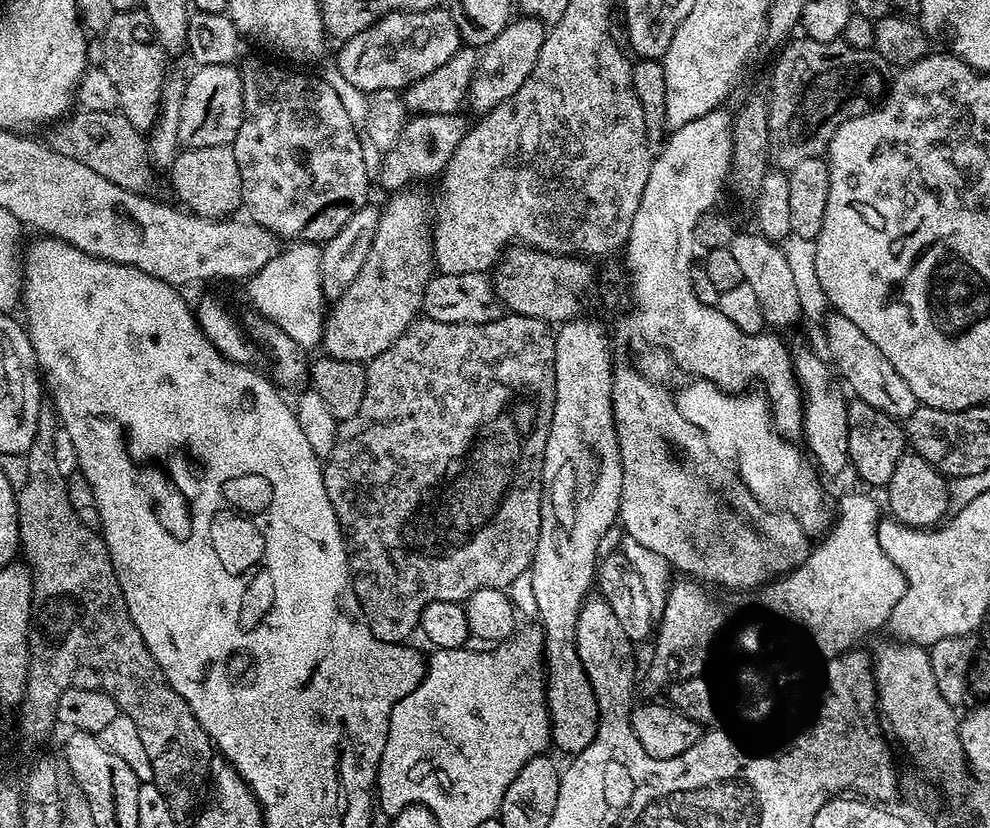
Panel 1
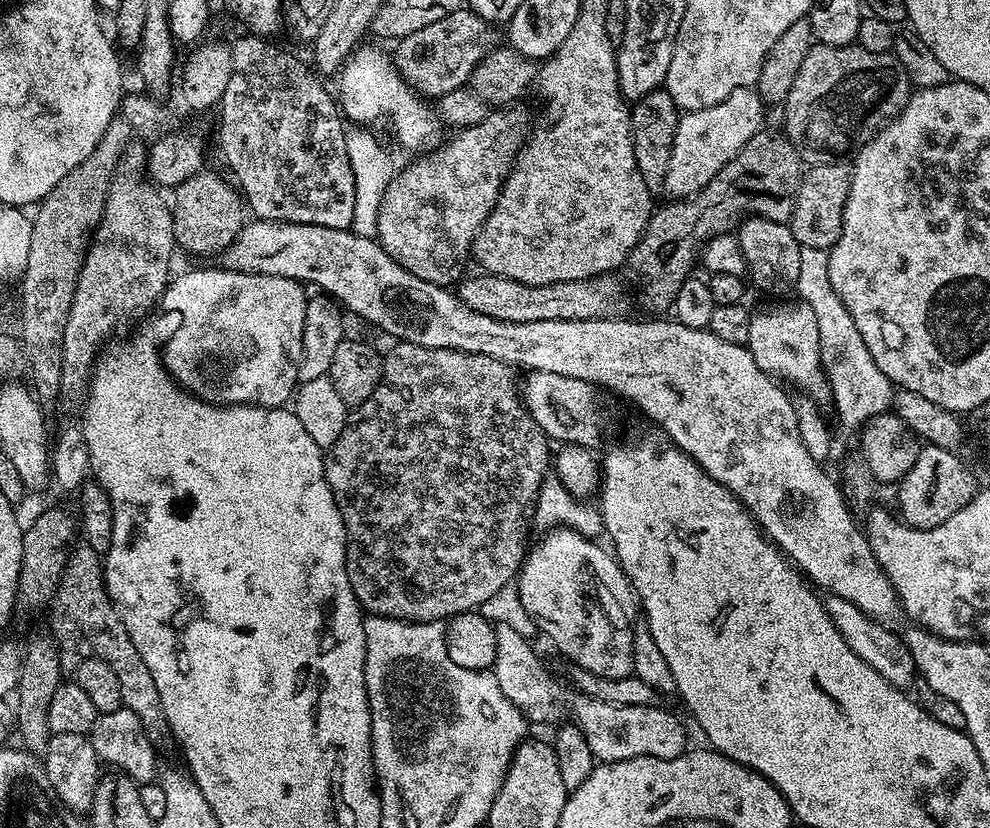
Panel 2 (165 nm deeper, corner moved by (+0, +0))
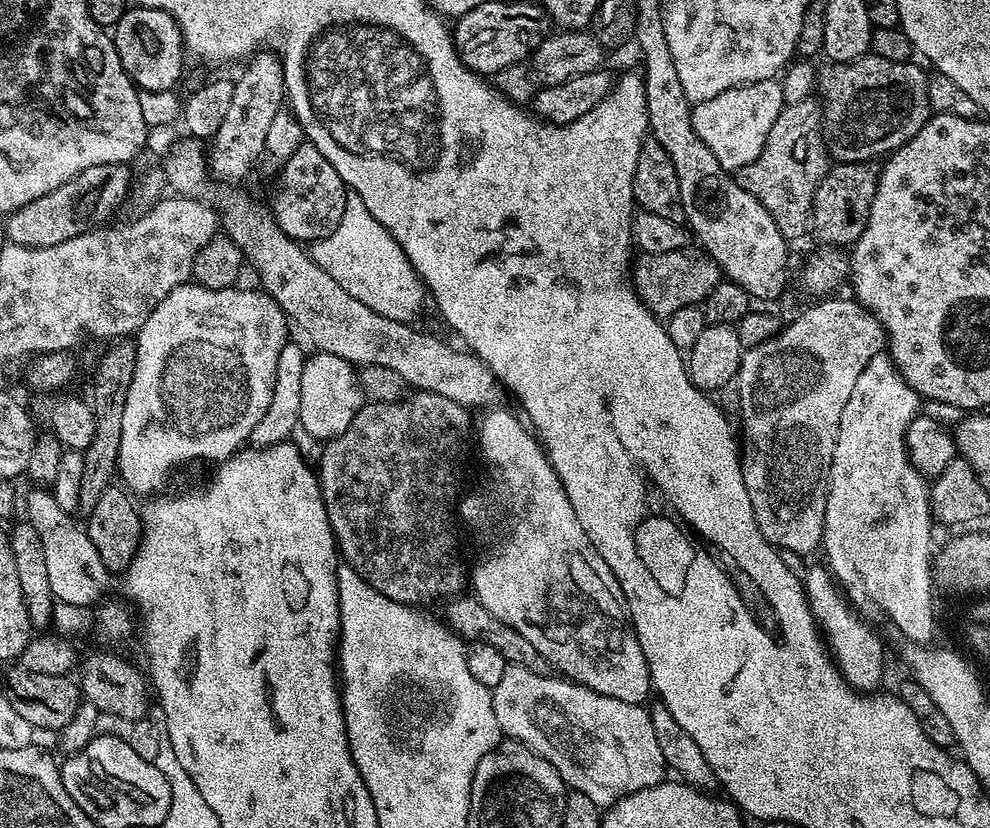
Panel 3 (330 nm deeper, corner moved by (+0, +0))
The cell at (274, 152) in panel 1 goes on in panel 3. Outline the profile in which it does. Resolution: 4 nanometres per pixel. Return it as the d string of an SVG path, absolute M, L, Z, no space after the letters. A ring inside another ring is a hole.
M307 142L294 150L294 154L279 170L280 177L272 192L272 220L294 241L311 242L326 238L326 234L330 234L334 226L342 222L342 210L346 210L346 198L350 194L338 170L334 170L334 166L322 158L322 153Z

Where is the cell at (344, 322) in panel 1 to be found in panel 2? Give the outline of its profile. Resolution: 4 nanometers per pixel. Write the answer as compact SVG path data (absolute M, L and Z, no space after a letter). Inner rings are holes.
M504 106L499 110L489 111L478 126L459 129L452 141L441 143L439 147L415 157L413 164L393 175L386 194L382 194L382 206L378 208L378 226L376 236L380 244L410 274L426 282L452 286L465 275L464 263L470 260L472 243L476 232L484 225L484 219L492 212L504 180L512 169L512 163L525 140L530 135L528 112L521 106Z

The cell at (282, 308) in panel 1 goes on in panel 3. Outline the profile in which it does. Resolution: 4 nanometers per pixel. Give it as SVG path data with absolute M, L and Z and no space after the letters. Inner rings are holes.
M189 282L170 290L158 306L146 318L139 332L135 333L136 361L134 362L134 378L130 382L130 394L126 394L126 411L122 413L122 438L120 439L120 453L118 454L119 479L129 493L152 492L160 488L168 480L168 475L175 468L188 464L191 460L227 461L229 456L235 456L245 447L246 441L251 437L254 426L258 426L258 418L266 414L266 406L270 406L270 394L274 390L274 370L278 370L278 354L282 354L282 346L289 343L288 328L290 321L283 310L274 302L272 297L263 290L240 288L233 286L222 290L210 290L206 286Z

